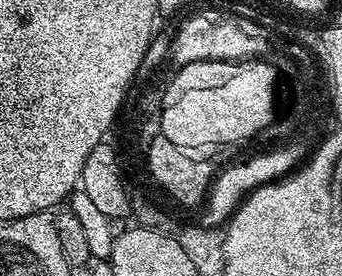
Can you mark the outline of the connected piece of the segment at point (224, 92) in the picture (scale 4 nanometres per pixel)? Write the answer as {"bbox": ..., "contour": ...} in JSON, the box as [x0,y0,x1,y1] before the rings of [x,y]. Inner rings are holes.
{"bbox":[158,60,272,152],"contour":[[[252,60],[241,67],[238,76],[231,82],[217,89],[203,89],[185,93],[179,102],[165,115],[163,124],[158,126],[159,133],[170,144],[180,147],[185,152],[200,152],[203,146],[232,146],[235,142],[244,142],[247,138],[255,139],[264,130],[267,130],[267,120],[271,109],[272,70],[269,70],[271,61]]]}

